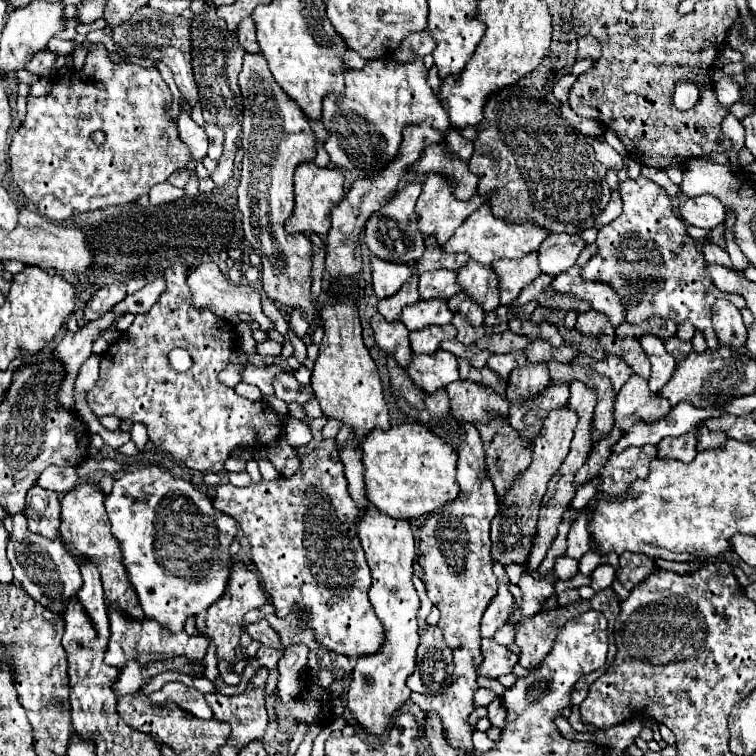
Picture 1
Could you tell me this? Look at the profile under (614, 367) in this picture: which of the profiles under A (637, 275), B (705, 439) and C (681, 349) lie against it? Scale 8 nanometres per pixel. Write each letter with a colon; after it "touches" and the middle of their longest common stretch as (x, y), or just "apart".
A: apart
B: apart
C: apart

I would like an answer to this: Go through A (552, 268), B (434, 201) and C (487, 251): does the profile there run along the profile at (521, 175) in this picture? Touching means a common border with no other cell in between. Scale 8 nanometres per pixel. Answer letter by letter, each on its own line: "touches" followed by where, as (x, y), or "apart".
A: touches (565, 232)
B: touches (480, 196)
C: touches (514, 222)

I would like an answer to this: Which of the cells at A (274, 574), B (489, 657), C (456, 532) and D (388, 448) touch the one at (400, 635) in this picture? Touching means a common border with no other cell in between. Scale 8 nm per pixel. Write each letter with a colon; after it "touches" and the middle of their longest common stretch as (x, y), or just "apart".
A: touches (368, 590)
B: apart
C: touches (416, 542)
D: touches (387, 514)

